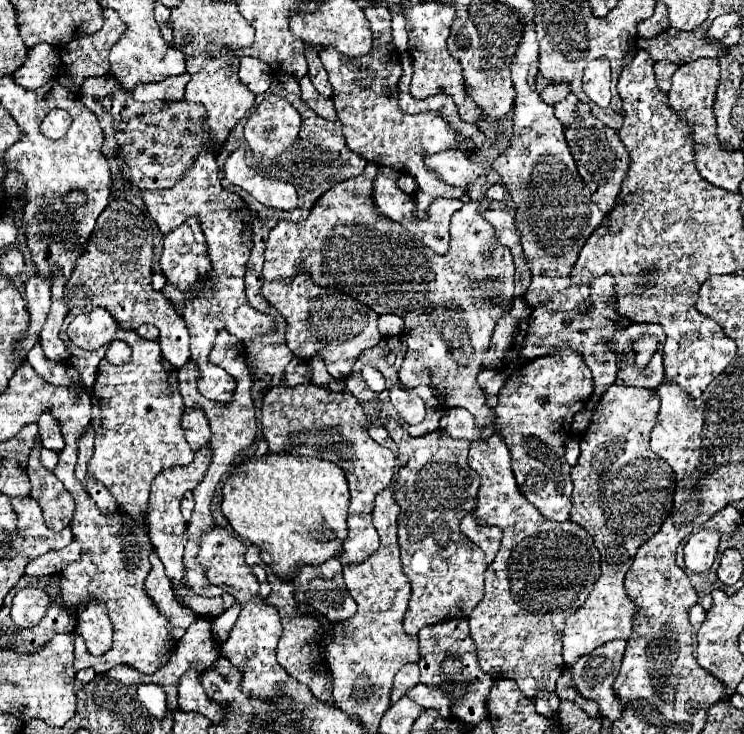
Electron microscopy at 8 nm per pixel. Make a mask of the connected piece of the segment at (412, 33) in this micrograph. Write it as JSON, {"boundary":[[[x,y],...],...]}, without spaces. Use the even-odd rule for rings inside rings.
{"boundary":[[[416,3],[404,13],[404,17],[406,17],[406,31],[408,31],[408,55],[412,57],[412,65],[414,65],[414,77],[410,81],[410,95],[414,99],[426,99],[436,93],[446,93],[454,99],[462,121],[478,123],[486,119],[480,107],[472,103],[472,99],[468,97],[464,89],[460,63],[446,49],[446,39],[450,35],[450,25],[454,21],[454,7],[446,3]]]}

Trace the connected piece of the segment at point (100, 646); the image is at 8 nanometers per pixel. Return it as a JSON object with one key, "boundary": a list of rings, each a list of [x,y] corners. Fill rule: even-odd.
{"boundary":[[[100,601],[80,605],[76,631],[84,637],[92,655],[104,655],[112,645],[112,623],[108,619],[106,607]]]}

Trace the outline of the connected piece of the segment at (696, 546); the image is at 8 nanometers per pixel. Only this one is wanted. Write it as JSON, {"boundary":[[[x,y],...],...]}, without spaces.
{"boundary":[[[702,529],[692,533],[688,543],[684,545],[684,561],[686,569],[695,573],[708,571],[718,553],[721,535],[714,529]]]}

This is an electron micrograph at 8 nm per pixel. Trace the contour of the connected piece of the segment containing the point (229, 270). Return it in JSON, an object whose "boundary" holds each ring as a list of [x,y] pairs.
{"boundary":[[[202,151],[196,157],[190,171],[176,183],[172,189],[164,191],[142,191],[142,199],[150,217],[156,221],[158,229],[166,235],[174,227],[180,227],[188,217],[196,217],[202,225],[202,233],[208,245],[208,257],[212,263],[212,271],[198,281],[198,285],[190,287],[192,297],[186,299],[184,305],[184,319],[190,331],[190,359],[198,363],[200,377],[198,377],[198,391],[216,403],[230,403],[234,395],[234,377],[228,377],[224,369],[216,369],[216,365],[208,363],[208,353],[212,349],[214,337],[220,329],[230,331],[242,343],[250,343],[254,337],[262,337],[276,329],[276,321],[270,315],[258,313],[250,307],[244,291],[244,271],[246,261],[252,249],[252,219],[248,213],[246,203],[240,195],[228,191],[218,181],[218,165],[216,155],[210,151]]]}

